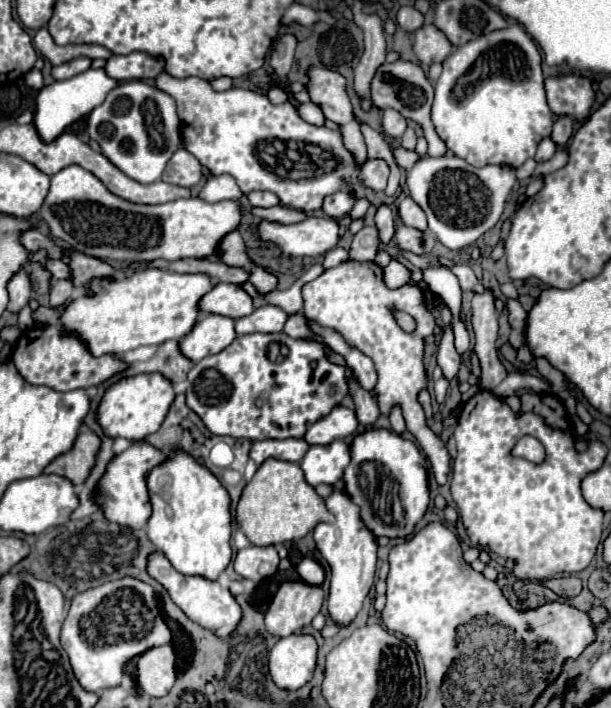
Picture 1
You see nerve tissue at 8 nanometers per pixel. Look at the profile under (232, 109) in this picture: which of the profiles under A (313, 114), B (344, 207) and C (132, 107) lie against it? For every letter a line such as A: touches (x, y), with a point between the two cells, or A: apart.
A: touches (303, 116)
B: touches (331, 194)
C: touches (175, 108)

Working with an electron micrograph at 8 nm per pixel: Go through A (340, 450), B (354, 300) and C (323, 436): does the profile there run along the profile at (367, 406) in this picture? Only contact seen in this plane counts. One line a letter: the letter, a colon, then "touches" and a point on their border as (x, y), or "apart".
A: apart
B: touches (377, 404)
C: touches (357, 418)

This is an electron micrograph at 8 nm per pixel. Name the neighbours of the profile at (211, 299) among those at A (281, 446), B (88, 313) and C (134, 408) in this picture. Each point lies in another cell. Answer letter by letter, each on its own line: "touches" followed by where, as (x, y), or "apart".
A: apart
B: touches (202, 297)
C: apart

